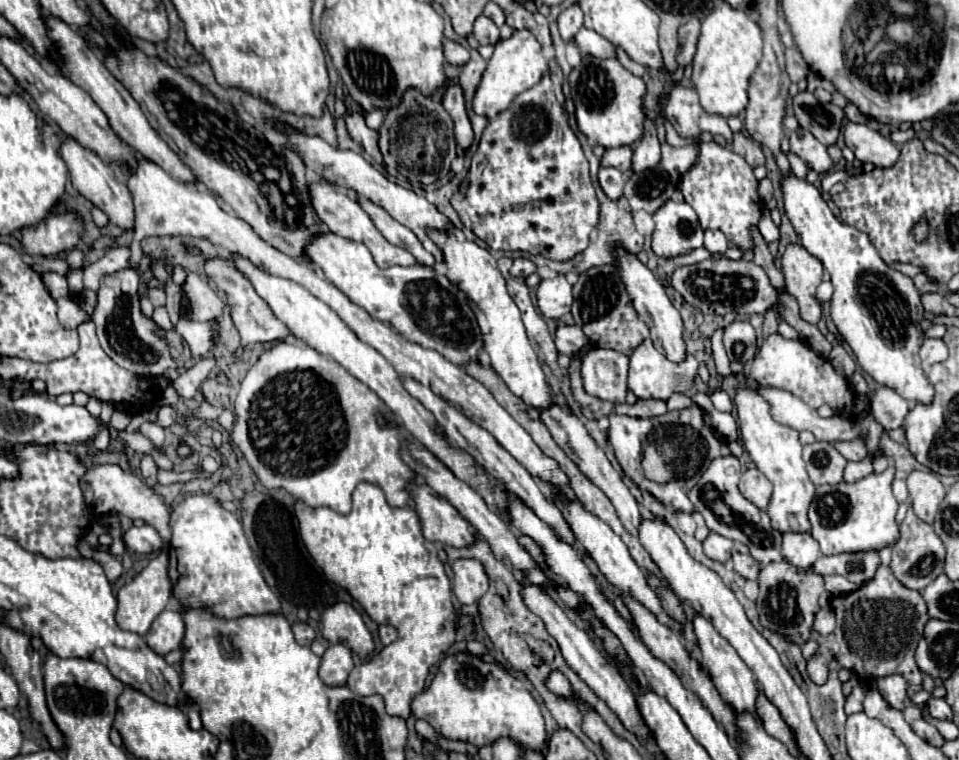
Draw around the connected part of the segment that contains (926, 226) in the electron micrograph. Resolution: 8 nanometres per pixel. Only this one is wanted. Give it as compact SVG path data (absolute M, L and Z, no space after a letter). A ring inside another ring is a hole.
M926 219L916 221L914 227L912 227L912 235L914 235L916 241L924 241L924 239L928 239L928 231L930 231L930 223L928 223Z

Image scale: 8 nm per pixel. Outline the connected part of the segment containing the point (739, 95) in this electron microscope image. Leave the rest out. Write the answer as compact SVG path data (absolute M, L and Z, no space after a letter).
M720 1L702 21L698 51L694 55L692 83L700 95L700 103L708 113L722 117L740 115L748 105L750 79L762 59L762 31L758 23L742 9L734 9Z

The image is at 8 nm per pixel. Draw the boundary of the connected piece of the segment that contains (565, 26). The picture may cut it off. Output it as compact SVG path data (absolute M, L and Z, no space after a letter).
M578 3L570 5L568 9L564 9L560 15L558 15L558 27L560 27L560 35L564 41L572 39L578 29L582 27L582 21L584 21L584 15L582 15L582 9Z

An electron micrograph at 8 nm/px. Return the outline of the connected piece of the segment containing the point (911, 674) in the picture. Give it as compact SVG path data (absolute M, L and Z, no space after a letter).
M880 565L872 581L852 593L832 597L830 603L836 613L836 629L826 637L812 631L812 639L818 643L818 651L808 659L806 665L810 681L824 685L828 679L828 663L836 659L842 667L854 671L862 679L900 673L912 685L910 695L922 689L922 673L914 661L914 651L930 617L918 591L904 587L894 577L890 567Z

